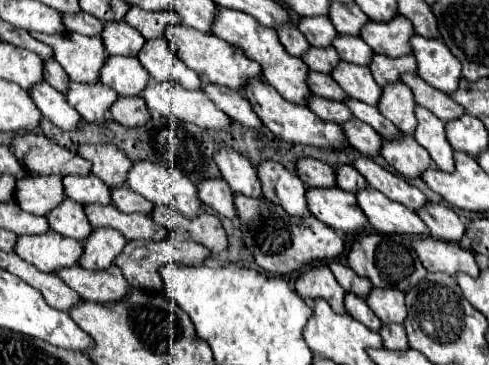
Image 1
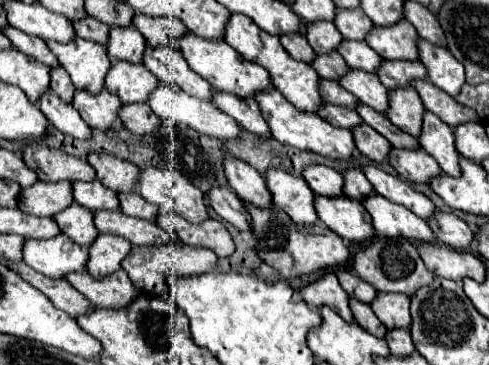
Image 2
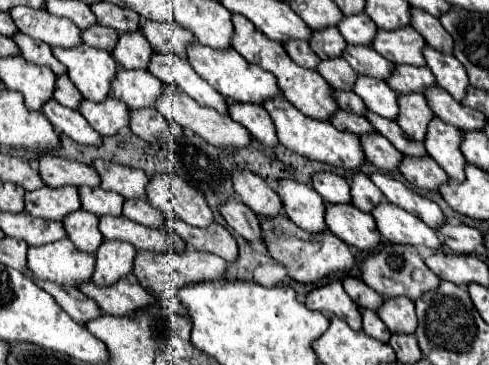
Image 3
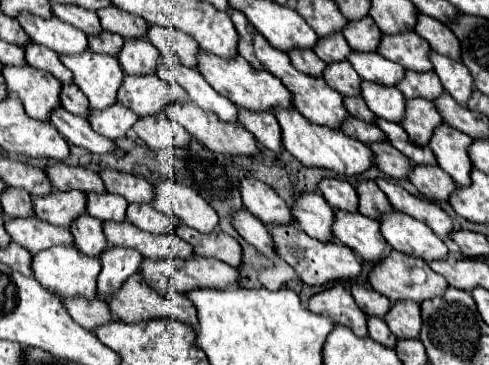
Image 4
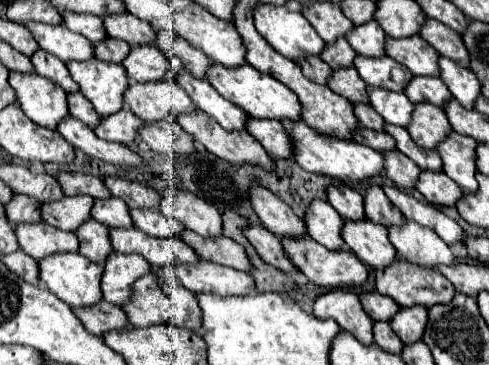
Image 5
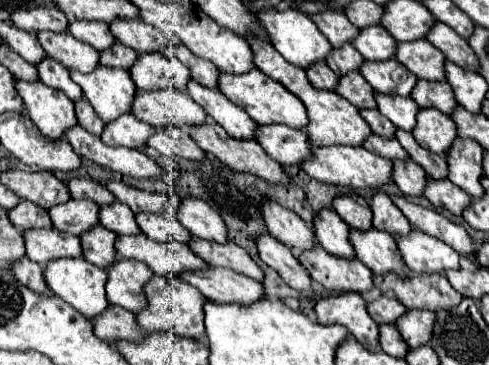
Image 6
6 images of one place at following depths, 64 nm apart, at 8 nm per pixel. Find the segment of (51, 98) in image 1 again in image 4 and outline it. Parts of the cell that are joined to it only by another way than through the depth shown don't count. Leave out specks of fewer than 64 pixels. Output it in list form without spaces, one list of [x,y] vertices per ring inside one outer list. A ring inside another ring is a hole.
[[[58,108],[56,112],[52,112],[50,122],[74,146],[86,148],[92,154],[112,154],[112,152],[116,152],[116,144],[112,140],[92,132],[88,120],[84,120],[80,116],[72,116],[64,108]]]

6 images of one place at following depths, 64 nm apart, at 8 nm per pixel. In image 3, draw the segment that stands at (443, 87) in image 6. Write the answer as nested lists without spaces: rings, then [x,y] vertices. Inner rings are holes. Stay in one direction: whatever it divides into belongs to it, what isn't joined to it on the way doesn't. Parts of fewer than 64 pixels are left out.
[[[398,64],[396,72],[392,74],[392,80],[388,82],[388,86],[392,90],[396,90],[398,94],[424,94],[424,88],[432,88],[436,86],[436,78],[430,72],[428,66],[406,66],[406,64]]]

